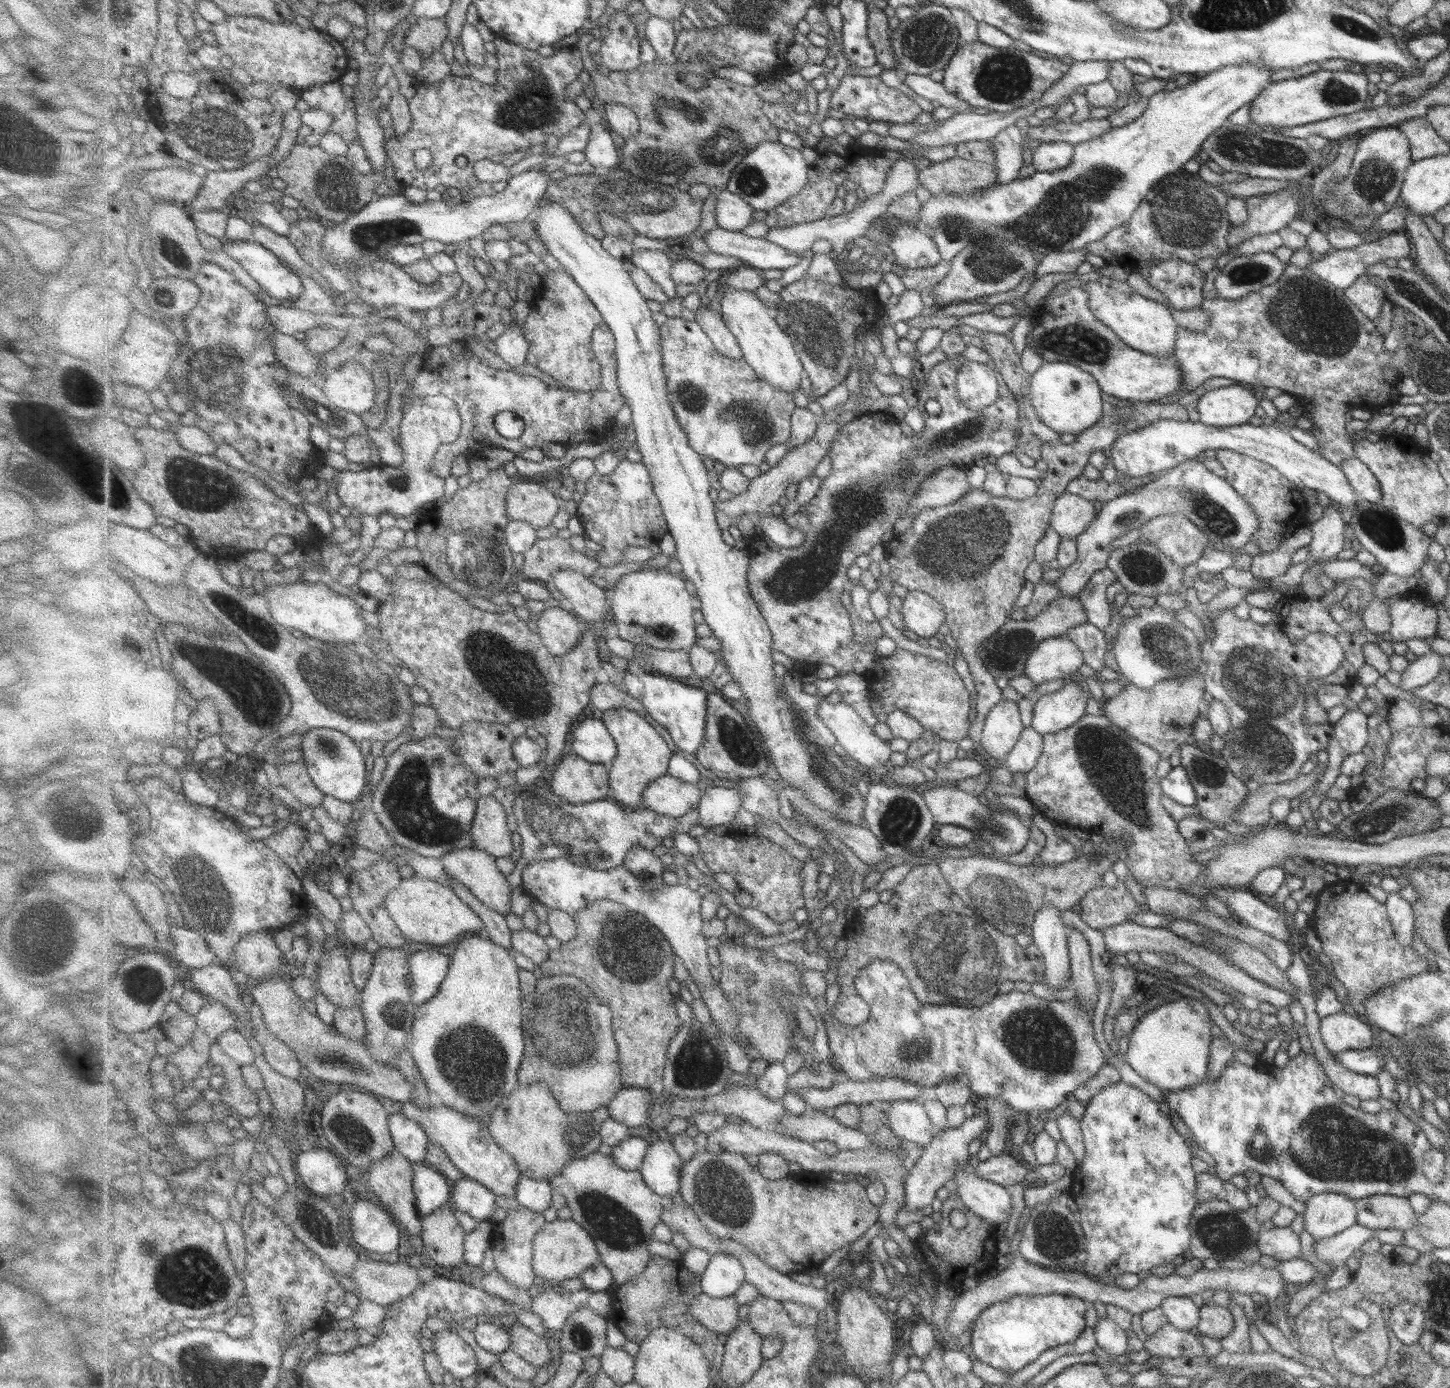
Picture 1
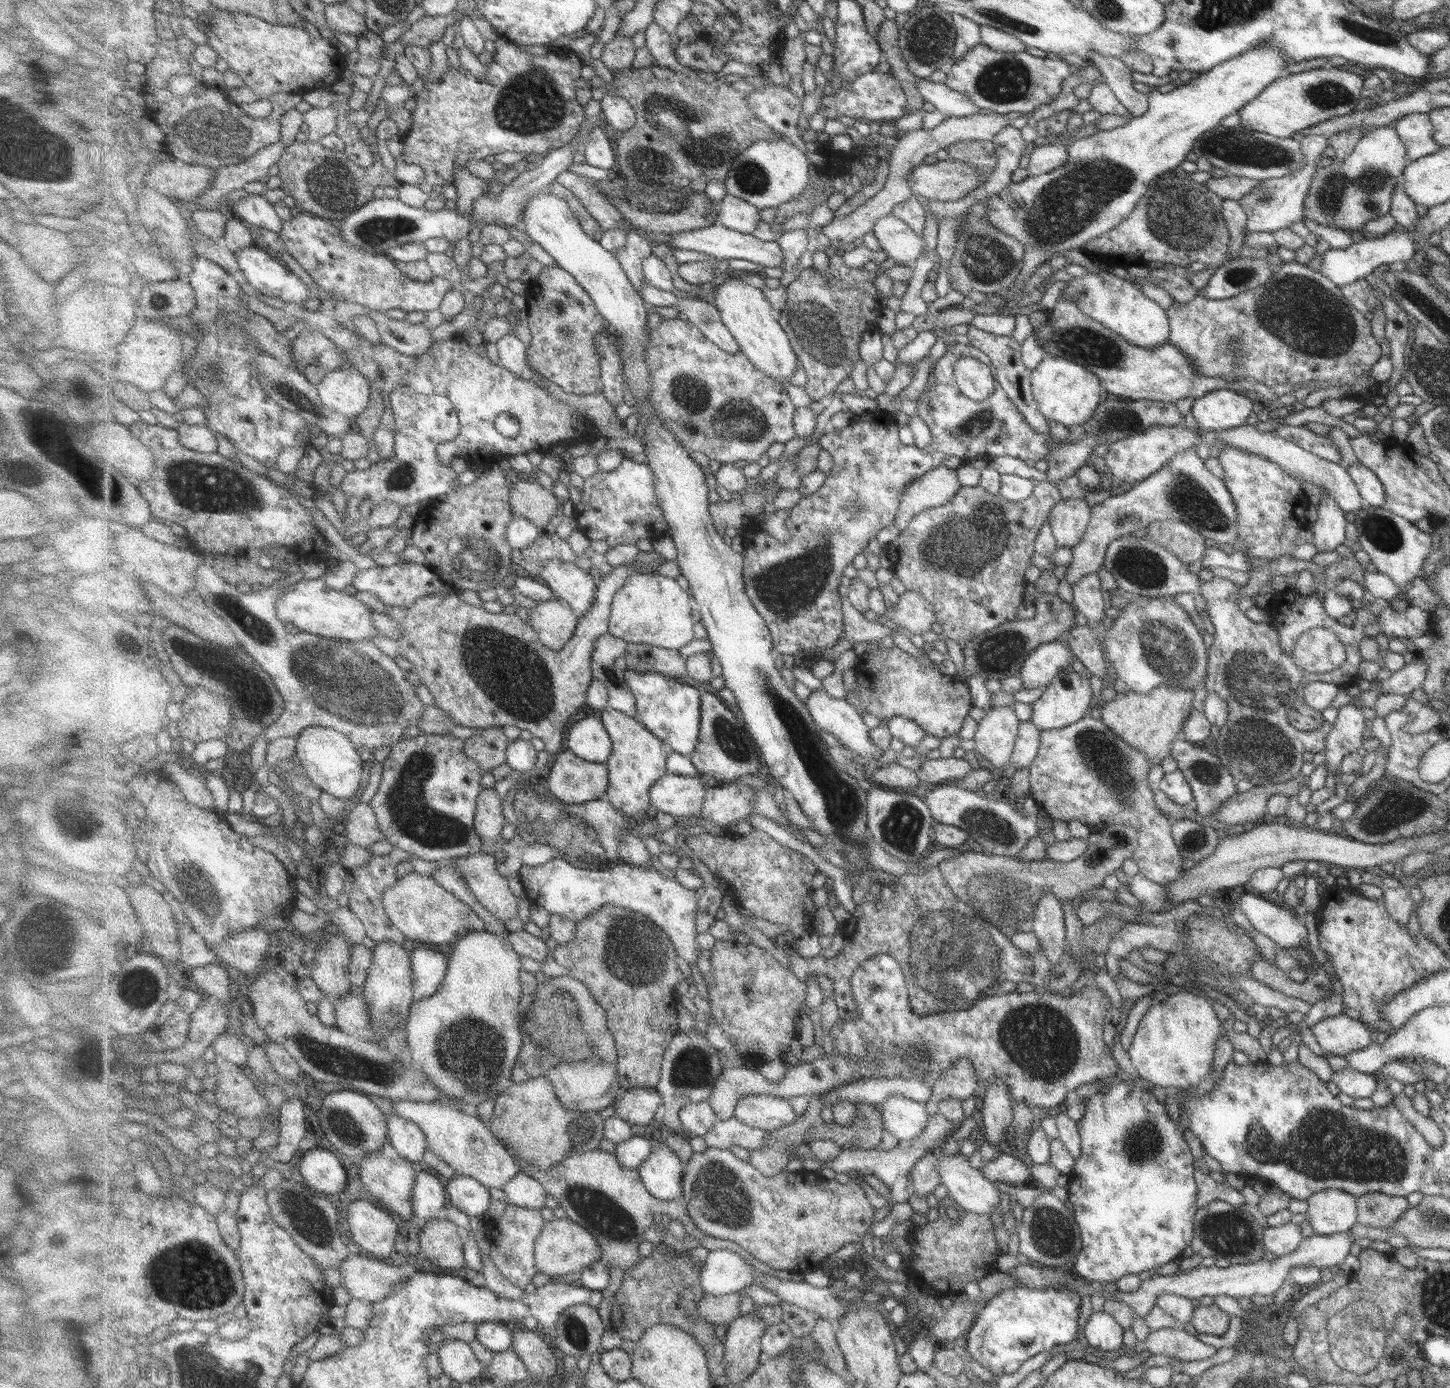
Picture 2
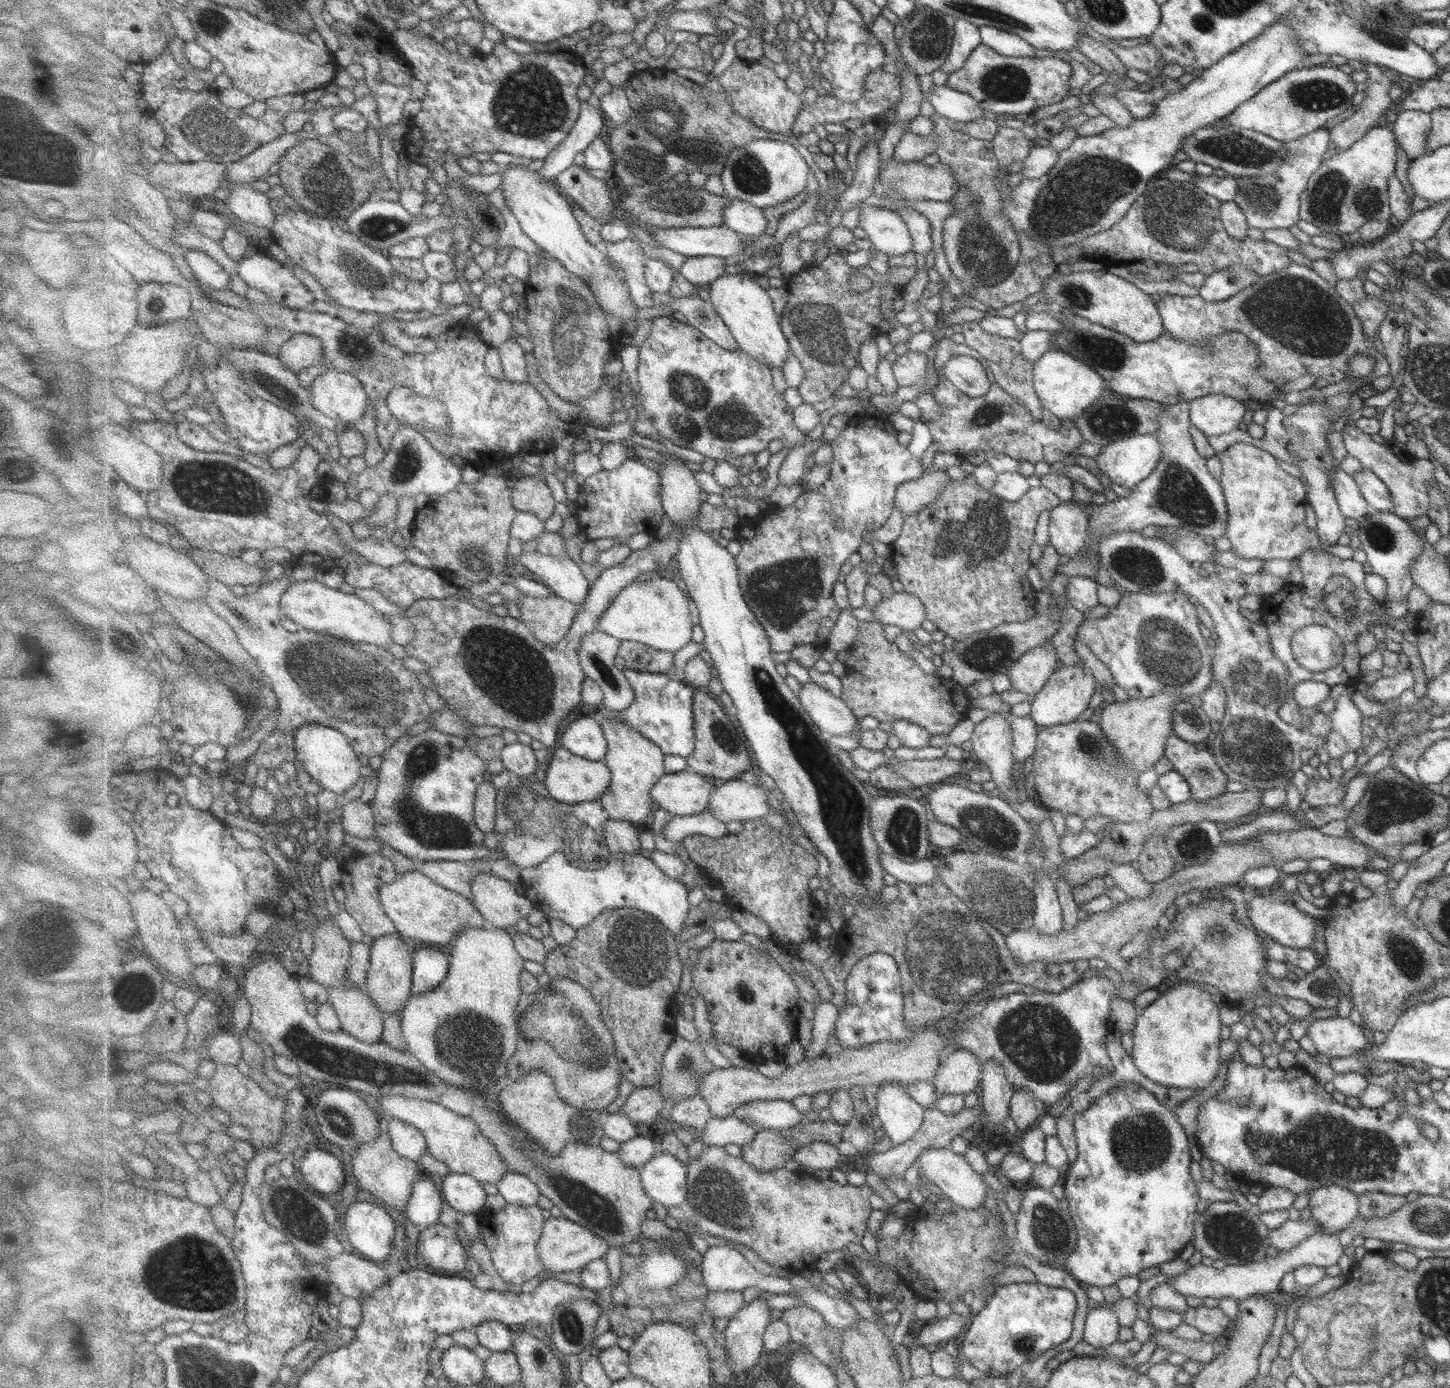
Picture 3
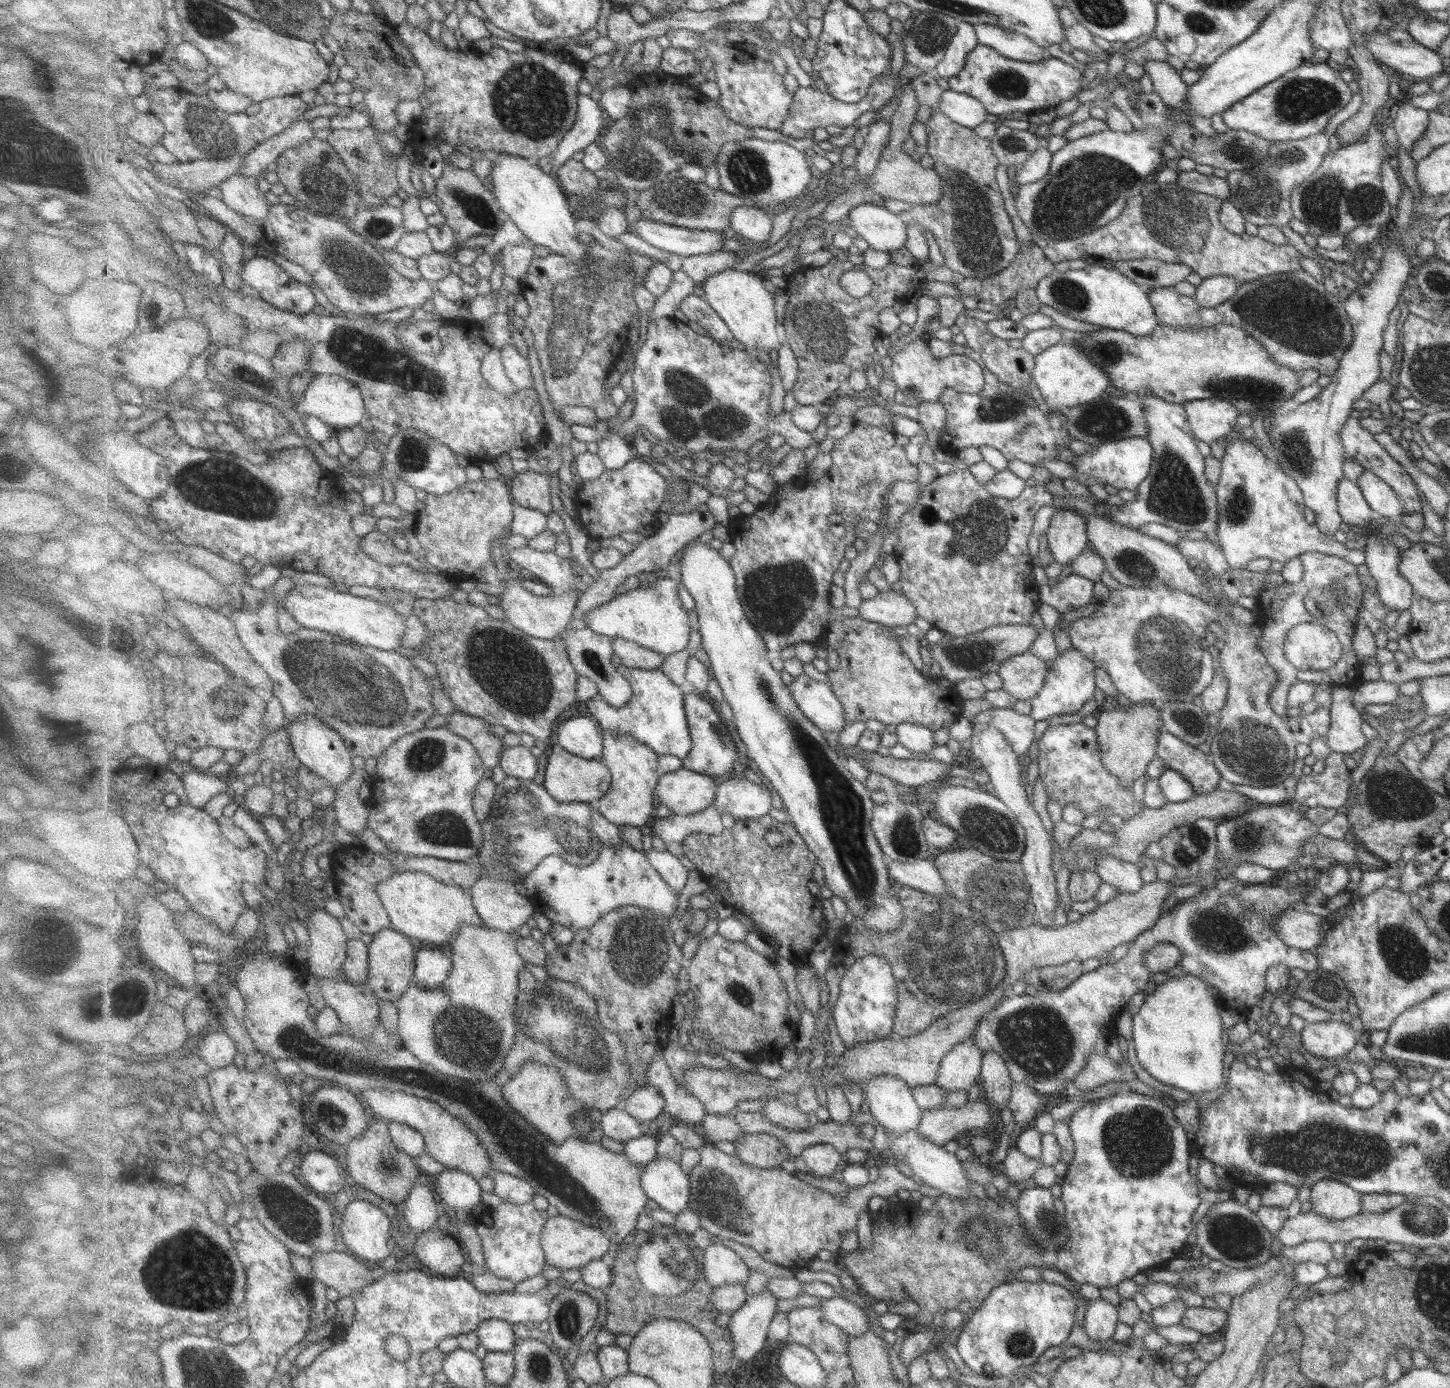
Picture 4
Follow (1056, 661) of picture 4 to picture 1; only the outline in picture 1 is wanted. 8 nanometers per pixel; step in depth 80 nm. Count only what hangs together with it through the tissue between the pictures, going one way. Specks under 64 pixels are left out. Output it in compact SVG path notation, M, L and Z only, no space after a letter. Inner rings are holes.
M1063 676L1057 680L1064 680L1065 686L1053 693L1045 693L1033 701L1030 726L1039 734L1051 734L1059 732L1077 722L1078 718L1085 715L1085 702L1090 695L1078 676Z

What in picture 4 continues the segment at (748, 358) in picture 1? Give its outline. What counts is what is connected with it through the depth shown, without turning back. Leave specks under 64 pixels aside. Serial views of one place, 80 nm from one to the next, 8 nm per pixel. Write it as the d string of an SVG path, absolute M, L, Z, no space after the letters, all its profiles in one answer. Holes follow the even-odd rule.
M733 268L724 270L719 274L709 275L702 287L704 298L728 325L734 340L747 347L749 354L758 356L759 350L765 351L770 357L775 358L776 351L785 340L782 326L779 326L775 316L775 298L773 291L767 290L763 279L749 271L739 271Z

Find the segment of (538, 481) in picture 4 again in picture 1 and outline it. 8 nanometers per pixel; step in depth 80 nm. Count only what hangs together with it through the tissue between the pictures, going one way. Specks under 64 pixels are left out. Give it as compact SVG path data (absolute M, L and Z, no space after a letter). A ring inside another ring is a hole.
M519 482L509 489L507 498L507 518L525 520L535 528L545 528L553 524L559 512L561 499L549 492L543 484Z

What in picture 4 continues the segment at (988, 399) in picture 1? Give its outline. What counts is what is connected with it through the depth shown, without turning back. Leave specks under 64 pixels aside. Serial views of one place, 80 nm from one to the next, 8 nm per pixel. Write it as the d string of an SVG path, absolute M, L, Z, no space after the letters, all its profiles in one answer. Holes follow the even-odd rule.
M916 338L892 358L891 375L898 390L910 395L907 404L917 405L921 402L939 402L941 396L949 389L966 394L979 394L986 386L981 363L967 355L952 355L937 359L929 347L929 342Z

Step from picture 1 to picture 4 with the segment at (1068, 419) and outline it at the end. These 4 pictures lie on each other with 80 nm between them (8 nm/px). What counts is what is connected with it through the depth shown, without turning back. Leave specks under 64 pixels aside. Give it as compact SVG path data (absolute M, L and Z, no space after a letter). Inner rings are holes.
M1065 340L1041 351L1034 357L1031 376L1043 402L1049 407L1050 412L1055 413L1064 413L1064 410L1092 402L1103 394L1109 384L1107 375L1089 362L1076 342Z

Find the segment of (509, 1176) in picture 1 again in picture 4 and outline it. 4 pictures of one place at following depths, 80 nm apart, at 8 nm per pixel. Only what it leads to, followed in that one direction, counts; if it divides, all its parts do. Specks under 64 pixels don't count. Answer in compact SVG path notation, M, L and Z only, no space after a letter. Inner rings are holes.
M379 1089L363 1091L361 1095L379 1119L385 1119L387 1122L400 1122L418 1130L426 1139L426 1152L444 1164L446 1168L466 1171L467 1174L474 1175L479 1180L486 1174L492 1177L497 1171L487 1152L487 1147L482 1145L478 1134L439 1103L406 1093L391 1094L391 1091Z

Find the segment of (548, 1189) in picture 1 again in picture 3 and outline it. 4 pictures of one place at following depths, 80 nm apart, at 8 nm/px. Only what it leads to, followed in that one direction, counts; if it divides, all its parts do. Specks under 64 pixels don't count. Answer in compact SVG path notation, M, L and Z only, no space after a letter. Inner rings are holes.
M511 1172L498 1182L497 1189L507 1203L515 1206L535 1206L542 1194L527 1175Z

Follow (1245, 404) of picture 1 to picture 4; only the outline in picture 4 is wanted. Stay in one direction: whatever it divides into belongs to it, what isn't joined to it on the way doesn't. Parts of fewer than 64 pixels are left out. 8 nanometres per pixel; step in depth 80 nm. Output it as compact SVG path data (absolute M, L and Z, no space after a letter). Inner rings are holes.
M1191 400L1181 406L1195 440L1207 444L1226 436L1238 415L1237 410L1223 400Z

